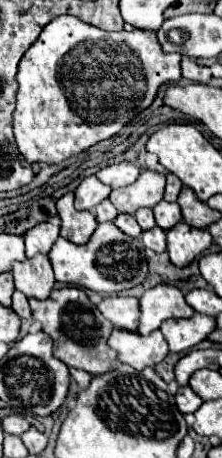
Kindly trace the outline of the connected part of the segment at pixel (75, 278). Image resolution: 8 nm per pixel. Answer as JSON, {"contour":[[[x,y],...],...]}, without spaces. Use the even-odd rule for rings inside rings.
{"contour":[[[100,223],[86,245],[74,245],[72,241],[58,239],[48,253],[56,281],[84,287],[98,293],[120,293],[140,285],[148,275],[144,247],[138,239],[128,239],[114,223]]]}

